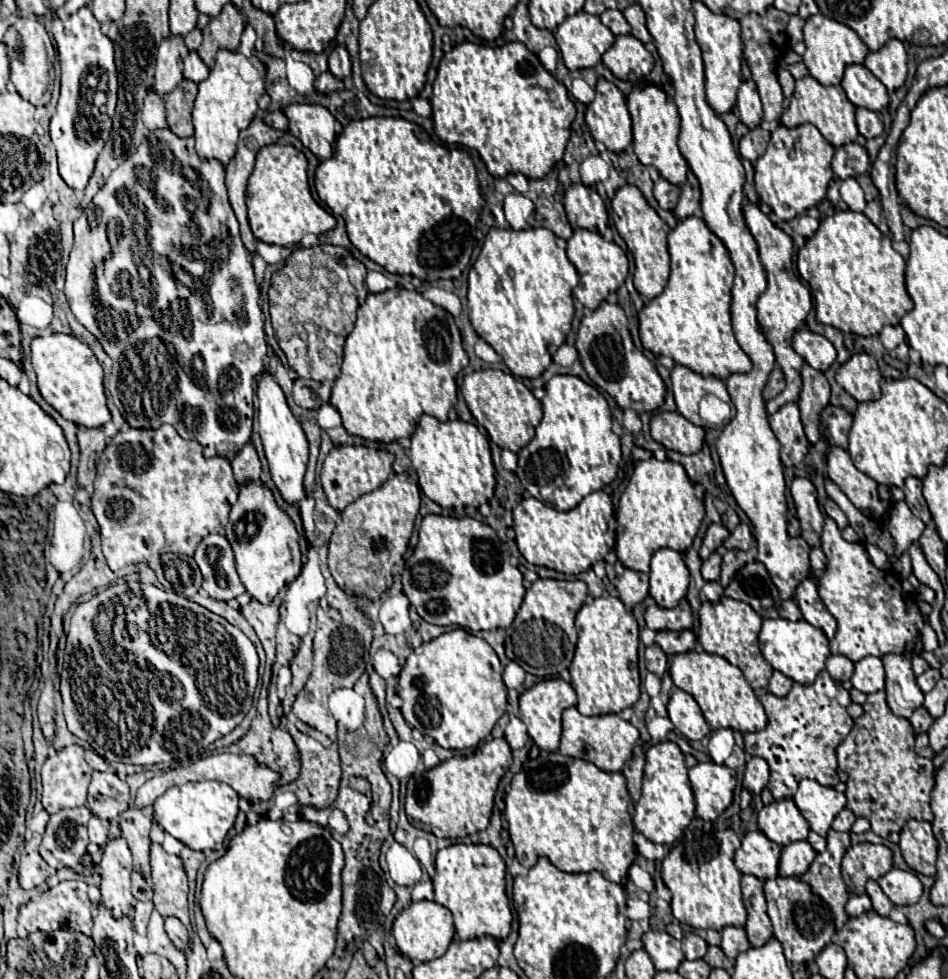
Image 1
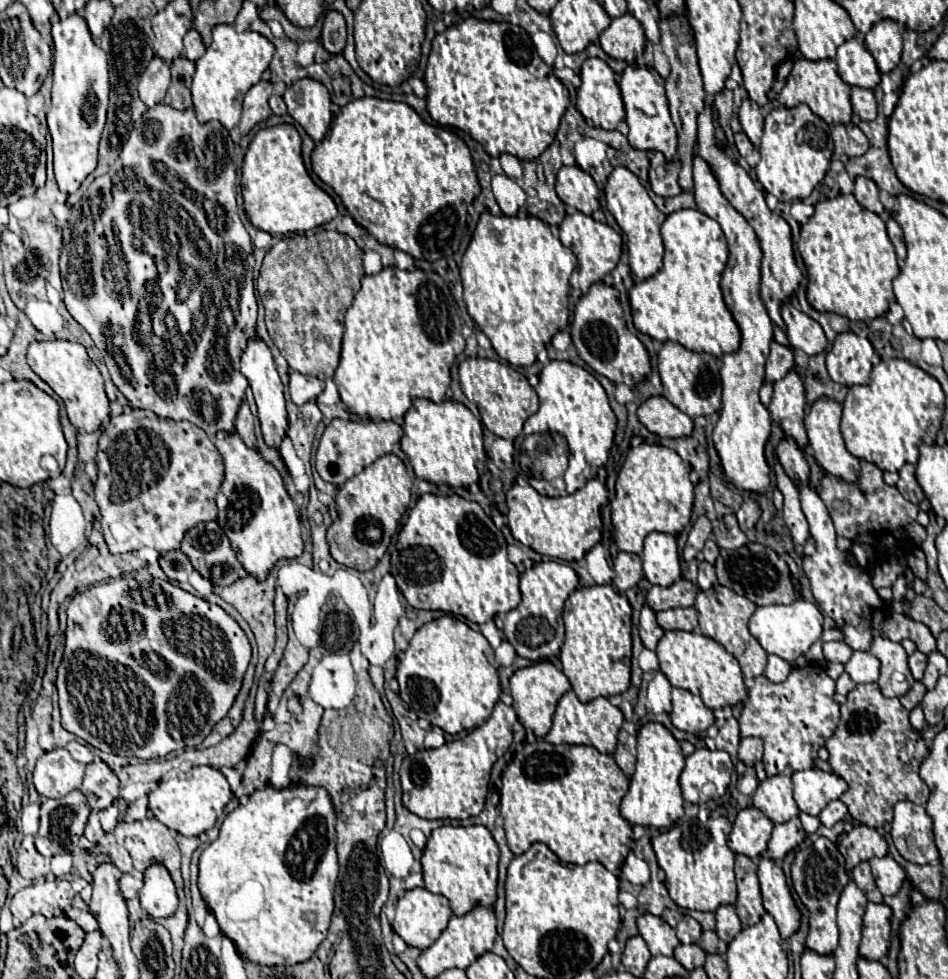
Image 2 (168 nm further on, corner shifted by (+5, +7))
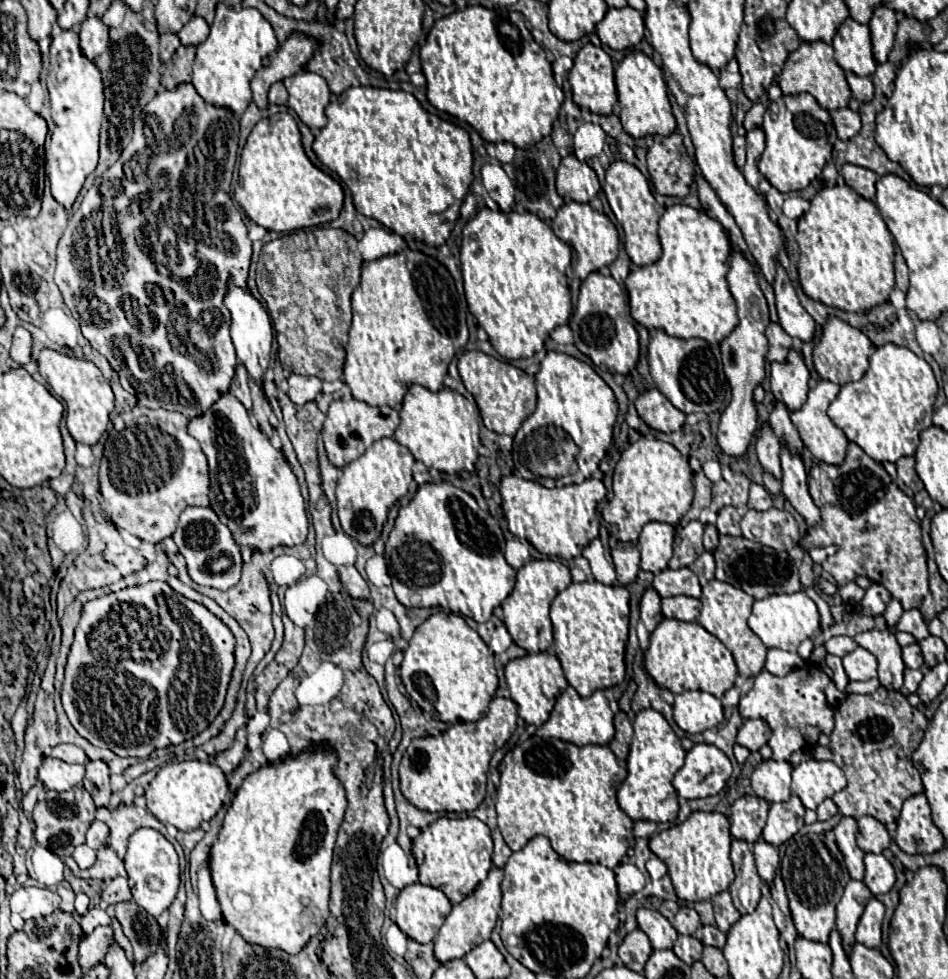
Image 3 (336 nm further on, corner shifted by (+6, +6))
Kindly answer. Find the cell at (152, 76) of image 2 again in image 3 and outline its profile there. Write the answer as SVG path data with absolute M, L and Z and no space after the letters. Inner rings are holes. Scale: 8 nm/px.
M162 33L160 35L160 61L168 63L168 59L172 59L174 51L180 47L180 41L176 35L170 33Z

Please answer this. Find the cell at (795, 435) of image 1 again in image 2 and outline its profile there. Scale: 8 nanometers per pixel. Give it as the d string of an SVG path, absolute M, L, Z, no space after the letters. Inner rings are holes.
M789 370L785 378L777 380L773 386L773 398L769 404L771 418L781 426L783 434L789 434L801 448L807 446L807 434L803 426L805 418L805 386L803 378Z

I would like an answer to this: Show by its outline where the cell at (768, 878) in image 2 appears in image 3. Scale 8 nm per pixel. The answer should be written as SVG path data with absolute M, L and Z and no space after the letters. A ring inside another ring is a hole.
M758 839L752 845L754 857L756 857L756 867L758 867L758 875L766 885L772 885L774 877L776 877L776 869L780 865L780 857L778 857L778 849L770 843L766 843L764 839Z

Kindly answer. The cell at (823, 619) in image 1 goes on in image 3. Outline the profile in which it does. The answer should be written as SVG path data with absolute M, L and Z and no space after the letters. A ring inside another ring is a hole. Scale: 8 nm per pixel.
M764 425L762 433L758 435L758 439L756 439L756 453L758 453L758 461L762 463L764 471L774 475L780 481L780 475L782 475L782 467L780 467L780 441L772 433L770 425Z

